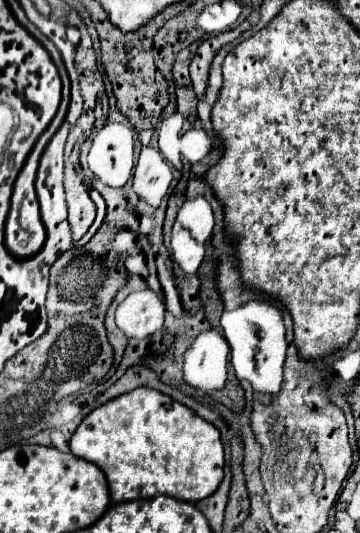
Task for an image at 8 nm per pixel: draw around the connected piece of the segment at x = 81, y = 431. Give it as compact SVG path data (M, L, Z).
M136 388L92 410L70 440L74 456L96 464L108 480L114 504L172 496L194 504L214 494L224 478L224 446L214 424L170 396Z

